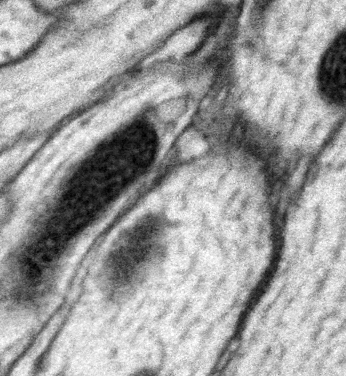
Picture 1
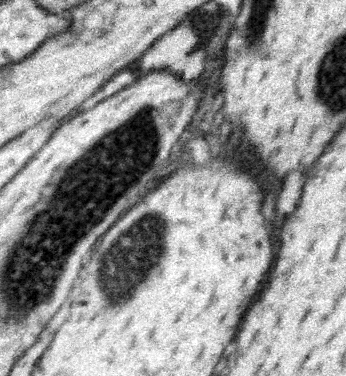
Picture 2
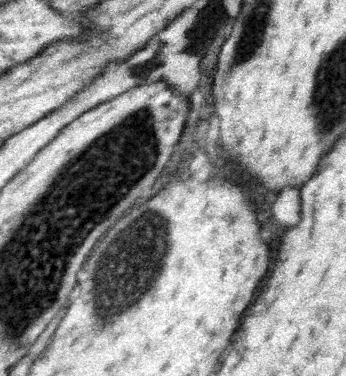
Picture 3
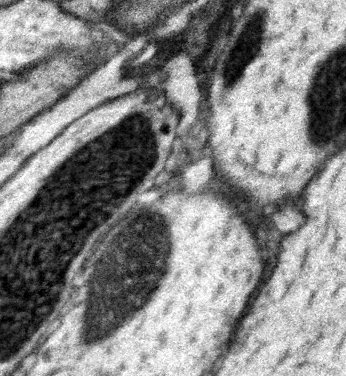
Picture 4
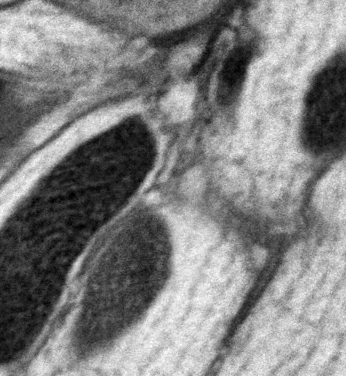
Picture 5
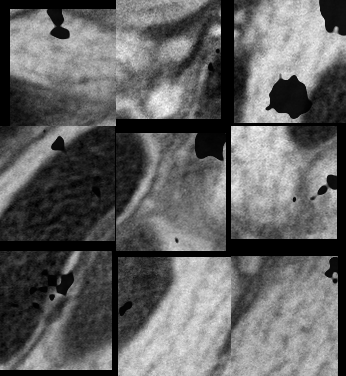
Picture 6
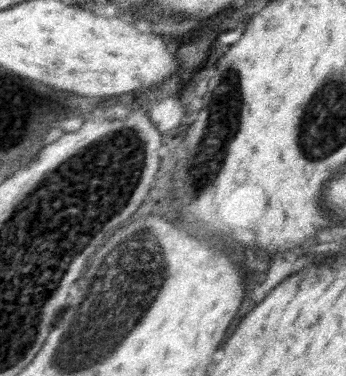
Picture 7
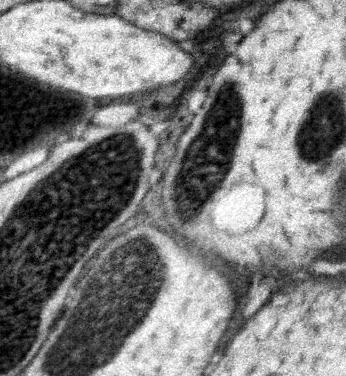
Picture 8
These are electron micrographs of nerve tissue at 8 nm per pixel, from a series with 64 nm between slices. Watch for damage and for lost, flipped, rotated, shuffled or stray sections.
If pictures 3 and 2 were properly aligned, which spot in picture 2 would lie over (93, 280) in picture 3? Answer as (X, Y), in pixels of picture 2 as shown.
(93, 280)

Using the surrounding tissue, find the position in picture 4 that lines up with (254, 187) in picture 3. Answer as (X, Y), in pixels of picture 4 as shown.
(254, 187)

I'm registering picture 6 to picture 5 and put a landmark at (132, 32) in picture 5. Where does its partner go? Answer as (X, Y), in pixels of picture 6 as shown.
(122, 25)

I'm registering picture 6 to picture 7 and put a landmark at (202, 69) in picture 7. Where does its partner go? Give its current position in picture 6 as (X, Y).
(192, 62)

